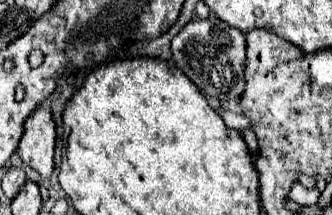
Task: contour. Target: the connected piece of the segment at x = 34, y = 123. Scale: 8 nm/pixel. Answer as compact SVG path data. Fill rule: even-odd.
M37 108L25 122L25 132L19 142L19 156L27 166L37 170L41 178L53 172L55 156L55 120L49 108Z

